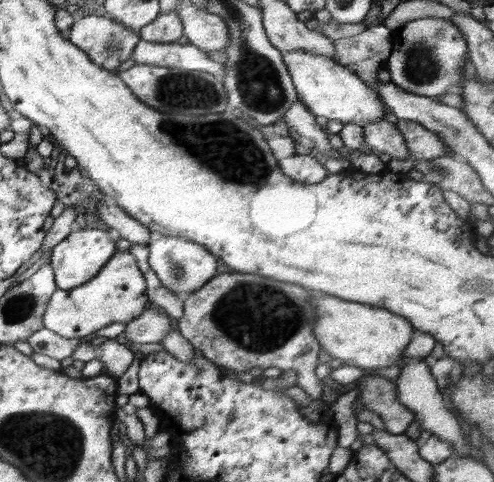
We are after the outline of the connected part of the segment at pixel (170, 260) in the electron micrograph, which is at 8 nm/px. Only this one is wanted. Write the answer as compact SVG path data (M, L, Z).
M162 235L152 244L148 244L148 248L149 265L158 279L162 281L162 285L181 297L185 297L202 287L204 283L214 277L214 273L219 268L216 256L208 251L204 245L188 240L188 238Z

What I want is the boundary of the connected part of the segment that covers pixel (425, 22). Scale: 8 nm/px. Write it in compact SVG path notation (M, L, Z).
M434 16L399 26L393 31L394 45L391 55L386 60L391 82L406 92L437 100L454 87L459 93L471 70L470 62L466 62L469 60L469 50L464 36L454 22Z

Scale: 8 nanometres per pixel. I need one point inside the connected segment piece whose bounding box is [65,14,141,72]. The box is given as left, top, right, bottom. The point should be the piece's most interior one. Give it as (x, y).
(108, 43)

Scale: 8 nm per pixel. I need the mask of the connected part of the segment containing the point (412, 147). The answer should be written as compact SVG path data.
M399 119L396 126L400 129L404 137L404 144L408 148L407 160L392 160L388 168L398 176L403 176L413 169L414 163L432 161L440 156L451 156L448 152L448 145L442 141L442 137L426 129L422 124L408 119Z

